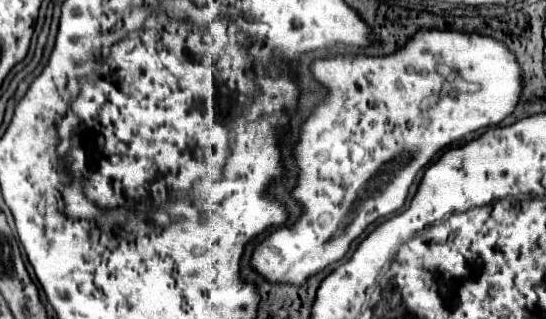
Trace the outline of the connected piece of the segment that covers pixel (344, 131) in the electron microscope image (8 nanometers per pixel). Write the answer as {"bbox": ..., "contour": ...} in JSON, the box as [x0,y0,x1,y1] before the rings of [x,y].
{"bbox":[251,30,521,284],"contour":[[[421,30],[417,32],[401,50],[397,50],[391,56],[337,56],[337,58],[329,58],[329,60],[317,60],[311,66],[313,76],[325,84],[329,88],[329,98],[317,106],[317,110],[309,116],[309,120],[303,124],[301,128],[301,140],[299,146],[295,148],[295,158],[297,164],[301,168],[299,174],[299,182],[297,188],[293,190],[293,196],[299,200],[299,204],[303,206],[303,216],[297,224],[293,224],[291,228],[287,225],[279,227],[275,230],[253,254],[251,264],[253,268],[263,274],[269,282],[285,282],[285,284],[305,284],[305,280],[309,276],[313,276],[315,272],[323,270],[325,266],[341,260],[347,250],[349,244],[361,236],[365,232],[365,228],[375,222],[381,216],[387,216],[395,210],[399,210],[407,198],[409,186],[413,182],[413,178],[417,176],[417,172],[427,166],[431,162],[431,158],[443,150],[445,146],[459,142],[461,138],[465,138],[471,132],[477,132],[479,128],[487,128],[487,126],[497,126],[503,118],[507,118],[513,108],[519,102],[521,96],[521,66],[517,64],[515,56],[507,50],[507,46],[503,46],[501,42],[489,38],[489,36],[481,36],[481,34],[463,34],[463,32],[437,32],[437,30]]]}

